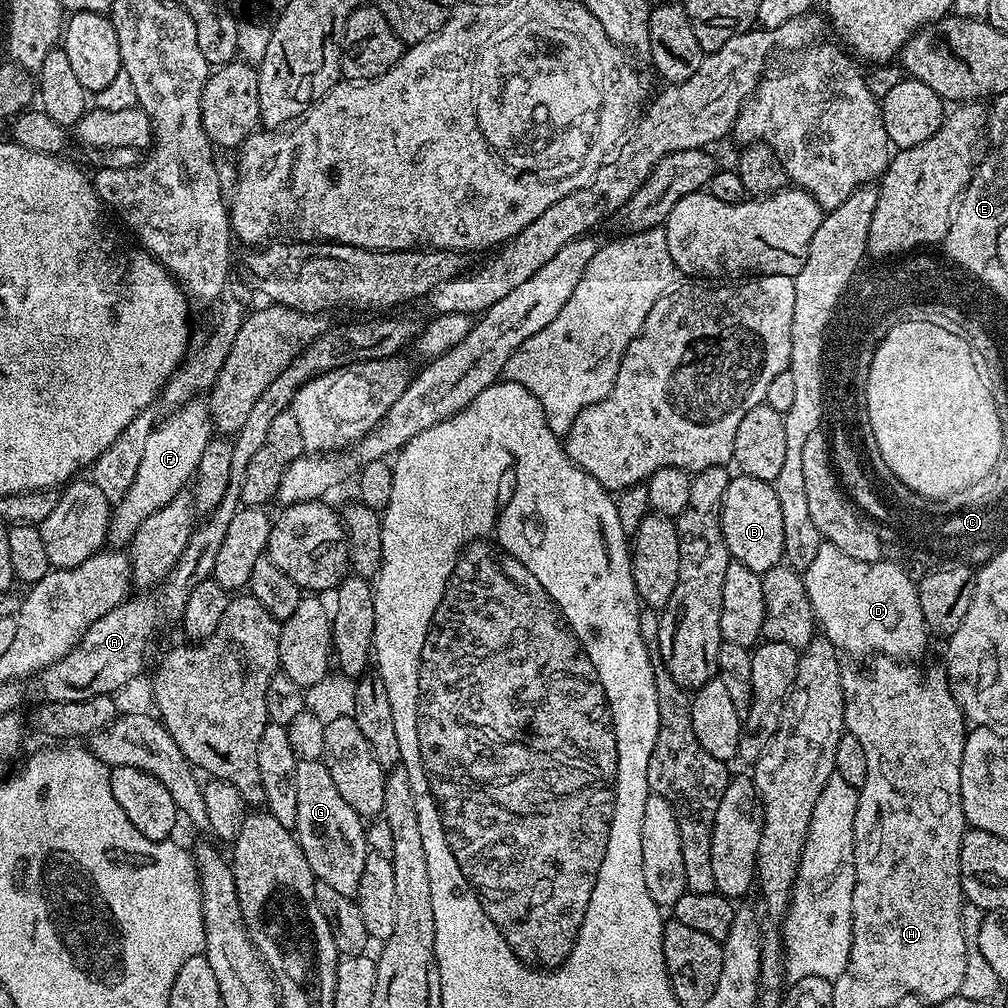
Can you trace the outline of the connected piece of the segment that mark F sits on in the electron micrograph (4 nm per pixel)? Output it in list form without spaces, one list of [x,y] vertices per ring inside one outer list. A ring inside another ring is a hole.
[[[199,399],[181,404],[177,412],[169,412],[163,419],[161,424],[159,421],[152,429],[130,490],[126,490],[124,497],[113,507],[107,539],[113,549],[120,550],[131,544],[138,526],[142,526],[142,522],[146,522],[146,518],[150,518],[154,510],[162,510],[166,502],[170,502],[189,487],[202,458],[202,450],[206,450],[206,446],[214,439],[208,405]]]

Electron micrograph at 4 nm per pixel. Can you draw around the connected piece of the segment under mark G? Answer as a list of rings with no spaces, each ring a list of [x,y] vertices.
[[[297,759],[294,790],[298,798],[294,835],[302,846],[302,854],[306,854],[306,862],[310,862],[310,870],[317,880],[326,882],[326,886],[338,890],[338,894],[355,897],[369,853],[365,821],[342,799],[323,759]]]

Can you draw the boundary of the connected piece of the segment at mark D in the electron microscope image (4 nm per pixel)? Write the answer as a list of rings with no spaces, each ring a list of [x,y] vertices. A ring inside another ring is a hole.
[[[824,542],[821,543],[814,562],[803,569],[802,575],[819,631],[841,653],[872,651],[872,654],[888,656],[891,660],[916,662],[927,650],[930,633],[922,618],[922,606],[918,606],[917,581],[898,565],[883,558],[878,562],[858,562],[847,554],[842,554],[838,546]]]

